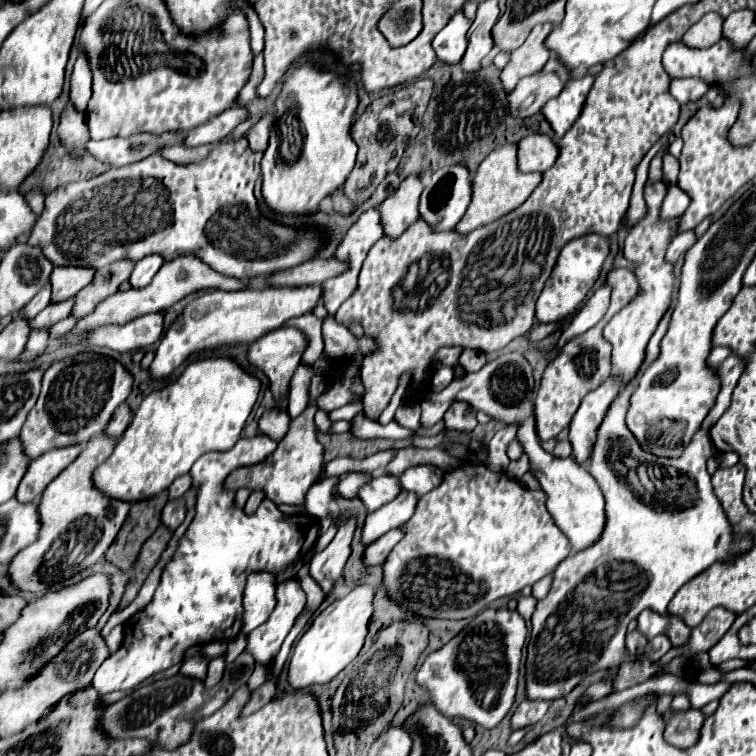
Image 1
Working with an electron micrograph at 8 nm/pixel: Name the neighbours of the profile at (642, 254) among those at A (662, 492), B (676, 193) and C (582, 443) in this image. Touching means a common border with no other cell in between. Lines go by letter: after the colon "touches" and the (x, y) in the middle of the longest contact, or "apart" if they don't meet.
A: touches (627, 383)
B: touches (660, 208)
C: touches (616, 381)

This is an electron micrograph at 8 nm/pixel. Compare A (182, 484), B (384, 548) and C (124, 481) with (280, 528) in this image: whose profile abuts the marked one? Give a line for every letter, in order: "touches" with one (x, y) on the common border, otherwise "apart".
A: touches (192, 479)
B: apart
C: touches (213, 451)

